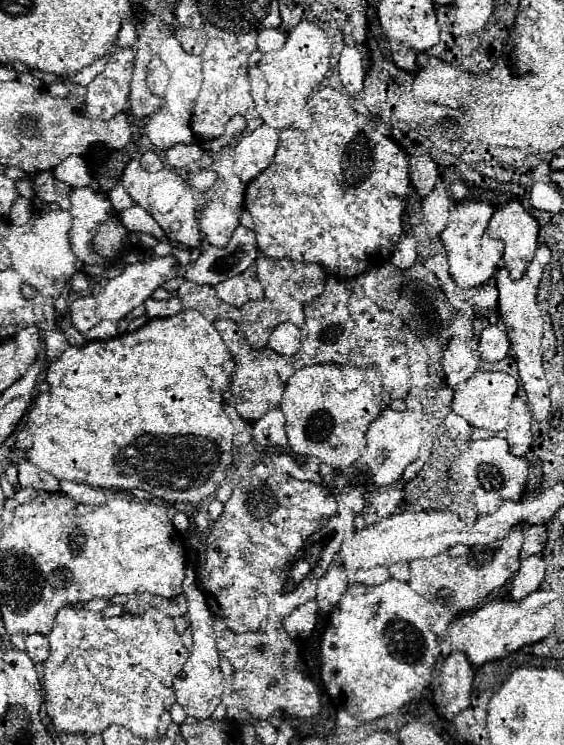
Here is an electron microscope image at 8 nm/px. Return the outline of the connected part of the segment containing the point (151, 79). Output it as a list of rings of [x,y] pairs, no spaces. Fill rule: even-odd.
[[[155,57],[147,67],[147,85],[155,95],[163,95],[163,91],[167,89],[167,83],[169,83],[169,71],[165,69],[163,61]]]

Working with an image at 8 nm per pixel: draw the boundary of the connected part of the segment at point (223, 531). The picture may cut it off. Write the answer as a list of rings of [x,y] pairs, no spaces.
[[[257,461],[251,467],[249,475],[243,477],[233,487],[233,493],[225,503],[223,515],[217,521],[213,521],[207,537],[203,587],[205,591],[217,597],[221,605],[221,615],[225,617],[229,629],[233,629],[235,633],[255,633],[267,629],[269,623],[267,611],[269,611],[271,595],[275,591],[277,571],[287,567],[287,563],[299,551],[301,543],[335,515],[337,515],[337,501],[329,488],[279,473],[273,463]]]

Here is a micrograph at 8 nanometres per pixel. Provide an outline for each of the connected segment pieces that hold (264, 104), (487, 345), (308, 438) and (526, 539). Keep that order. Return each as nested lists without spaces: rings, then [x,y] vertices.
[[[307,21],[297,23],[289,31],[287,43],[279,51],[263,53],[261,61],[249,69],[247,79],[251,85],[255,111],[267,125],[277,131],[285,127],[307,129],[311,125],[311,117],[309,113],[305,113],[305,105],[313,93],[313,87],[319,85],[329,71],[329,55],[331,43],[327,39],[327,33],[317,23]]]
[[[491,323],[481,331],[481,335],[479,335],[479,353],[481,353],[483,359],[501,361],[507,355],[507,347],[509,347],[507,331],[501,325]]]
[[[317,363],[299,369],[285,387],[281,411],[287,419],[287,437],[295,453],[315,457],[333,469],[345,469],[359,459],[365,447],[367,427],[383,411],[381,377],[375,369],[359,369],[335,363]]]
[[[535,525],[535,527],[525,527],[523,529],[523,547],[521,553],[523,555],[533,555],[533,553],[541,553],[547,541],[547,527],[545,525]]]

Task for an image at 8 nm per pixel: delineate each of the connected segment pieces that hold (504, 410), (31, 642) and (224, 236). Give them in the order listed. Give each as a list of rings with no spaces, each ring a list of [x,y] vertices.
[[[477,371],[473,377],[469,377],[463,385],[457,387],[455,399],[453,399],[453,411],[461,415],[465,421],[469,421],[473,427],[499,433],[505,429],[509,419],[509,405],[515,399],[517,393],[517,381],[509,373],[503,371]]]
[[[25,635],[25,645],[25,651],[33,661],[45,661],[49,657],[49,641],[45,635]]]
[[[221,201],[207,203],[199,219],[203,237],[215,247],[225,247],[235,227],[239,227],[239,215],[241,215],[239,209],[227,209]]]

